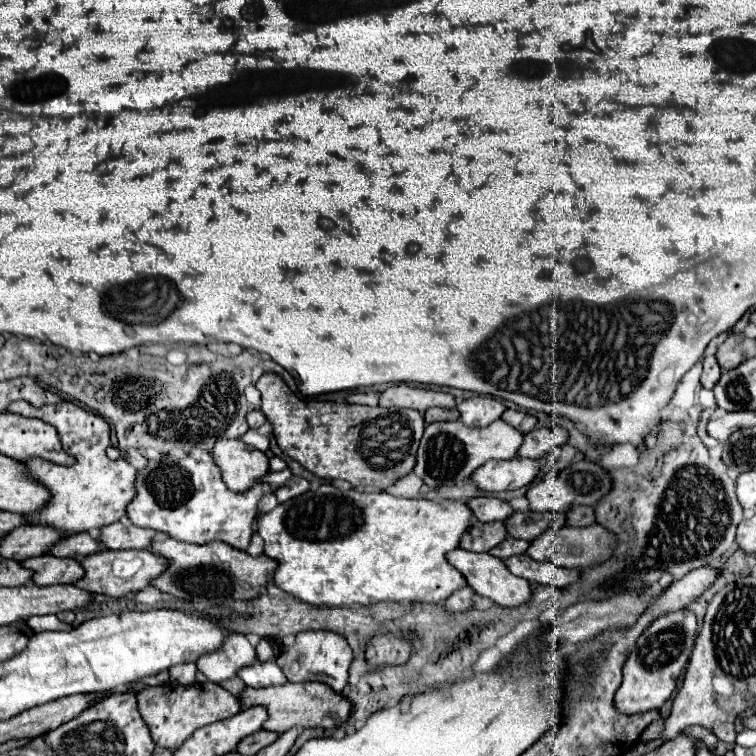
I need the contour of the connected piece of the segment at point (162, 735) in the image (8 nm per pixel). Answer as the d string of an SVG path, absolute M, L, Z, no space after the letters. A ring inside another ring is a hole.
M204 682L204 684L192 684L192 686L182 686L182 684L162 684L154 688L144 688L136 694L136 700L140 704L140 714L146 726L150 728L152 740L158 746L176 750L194 730L214 724L218 720L226 720L240 712L240 704L236 696L226 692L214 682Z

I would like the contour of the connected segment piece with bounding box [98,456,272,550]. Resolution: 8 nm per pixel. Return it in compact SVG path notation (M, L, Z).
M166 456L160 462L150 460L146 468L138 470L134 486L136 496L126 506L126 516L134 526L114 522L100 530L98 540L102 540L102 544L110 550L148 548L154 538L152 530L164 532L180 542L204 544L222 540L236 550L246 550L252 536L256 504L266 492L272 492L268 484L254 484L248 492L232 492L226 488L220 470L212 462L200 462L192 456L184 456L182 460L176 456Z

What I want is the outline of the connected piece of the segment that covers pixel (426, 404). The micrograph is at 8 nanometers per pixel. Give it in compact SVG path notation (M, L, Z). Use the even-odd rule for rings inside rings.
M408 384L390 386L380 394L380 406L390 408L412 408L418 412L426 412L432 406L440 408L454 408L454 396L440 392L440 390L428 390L428 388L414 388Z

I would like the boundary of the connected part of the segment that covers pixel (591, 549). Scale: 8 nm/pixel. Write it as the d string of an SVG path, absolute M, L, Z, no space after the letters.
M590 524L584 528L568 528L568 526L560 526L560 528L548 528L544 534L540 534L538 538L534 538L526 550L526 554L538 562L554 562L562 568L576 568L582 570L586 566L598 564L600 560L604 560L604 556L608 556L608 548L612 548L612 532L608 532L606 528L598 526L598 524Z

